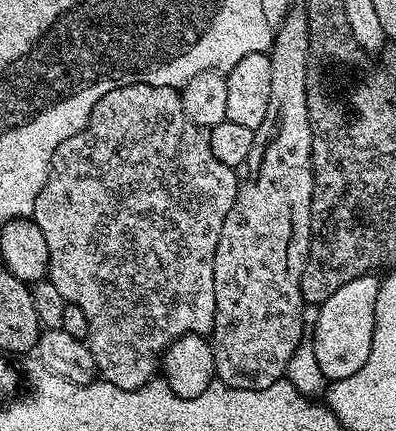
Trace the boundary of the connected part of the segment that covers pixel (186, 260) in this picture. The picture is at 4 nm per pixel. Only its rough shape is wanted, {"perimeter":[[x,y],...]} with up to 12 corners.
{"perimeter":[[175,88],[112,89],[33,221],[139,391],[209,336],[240,175]]}

